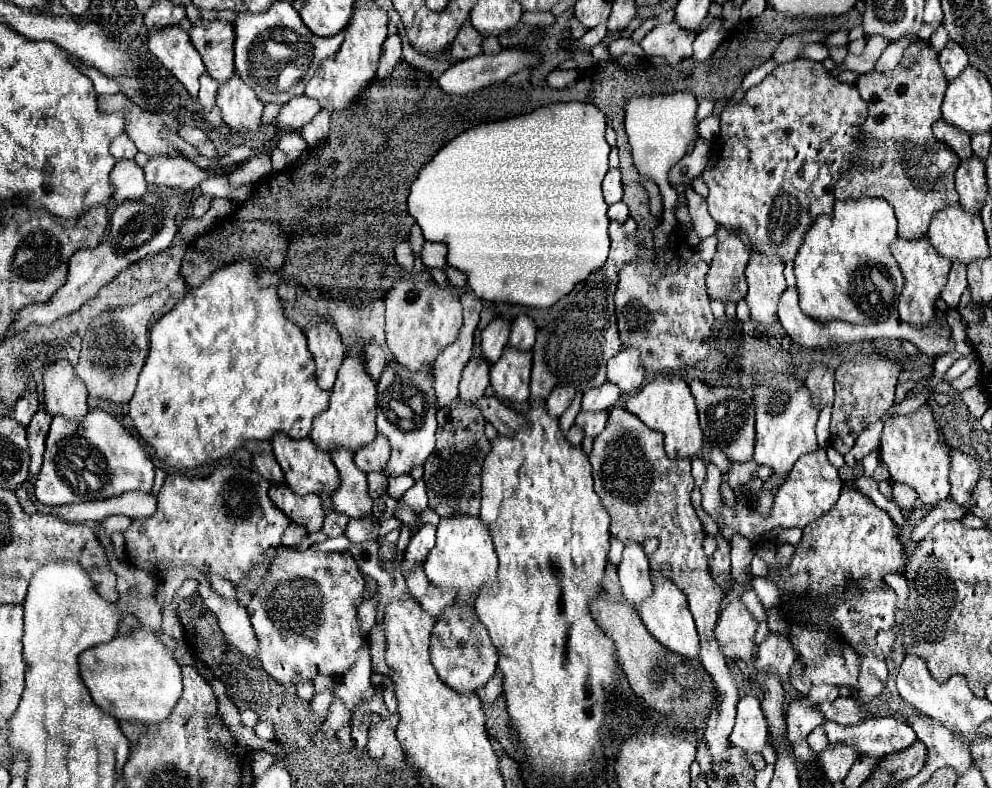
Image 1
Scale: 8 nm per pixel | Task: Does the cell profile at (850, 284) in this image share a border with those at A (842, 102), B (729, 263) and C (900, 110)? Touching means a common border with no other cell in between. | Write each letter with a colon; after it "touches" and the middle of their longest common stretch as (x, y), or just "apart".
A: touches (811, 226)
B: apart
C: touches (878, 197)

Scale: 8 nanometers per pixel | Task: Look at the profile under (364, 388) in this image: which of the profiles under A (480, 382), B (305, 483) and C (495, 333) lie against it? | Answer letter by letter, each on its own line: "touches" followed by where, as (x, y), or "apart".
A: apart
B: touches (317, 446)
C: apart

